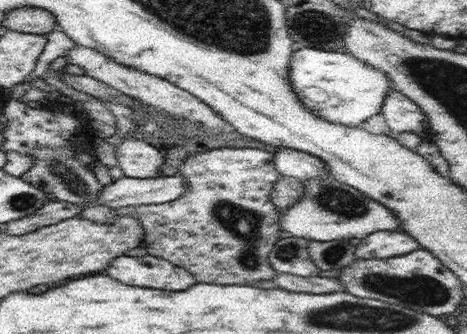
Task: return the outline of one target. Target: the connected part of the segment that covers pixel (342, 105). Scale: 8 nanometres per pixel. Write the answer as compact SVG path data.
M303 47L293 52L289 79L297 98L310 112L330 123L350 127L360 127L362 122L380 113L384 99L392 89L390 80L383 72L352 54L314 47Z

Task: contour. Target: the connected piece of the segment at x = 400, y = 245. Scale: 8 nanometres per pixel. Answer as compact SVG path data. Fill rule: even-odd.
M376 231L361 239L356 245L355 258L382 259L392 256L407 255L409 252L420 249L421 246L405 232Z

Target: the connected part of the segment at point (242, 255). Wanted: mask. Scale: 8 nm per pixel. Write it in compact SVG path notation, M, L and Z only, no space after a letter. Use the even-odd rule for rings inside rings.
M215 148L189 156L178 174L185 178L187 189L178 199L164 204L124 206L118 215L135 216L143 229L142 246L157 258L164 258L176 266L185 267L196 282L208 284L252 284L256 280L270 280L277 275L267 257L281 239L281 212L271 201L274 183L283 176L276 170L274 153L259 148Z

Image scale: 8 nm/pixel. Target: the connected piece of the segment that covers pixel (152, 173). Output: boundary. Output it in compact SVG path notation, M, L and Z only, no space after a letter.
M135 137L123 138L116 144L118 166L132 178L156 177L164 162L164 151Z

